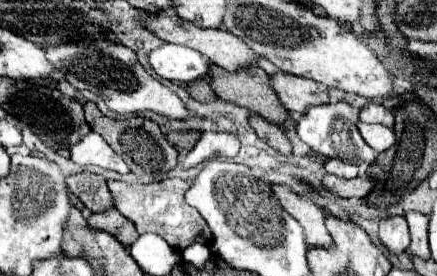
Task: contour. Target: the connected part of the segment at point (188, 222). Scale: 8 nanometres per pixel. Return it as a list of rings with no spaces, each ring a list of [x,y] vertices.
[[[163,179],[163,181],[153,181],[153,183],[125,183],[125,181],[107,181],[109,191],[113,195],[115,209],[119,209],[127,219],[131,219],[137,227],[139,233],[151,231],[161,235],[173,249],[183,251],[187,245],[201,241],[201,243],[211,243],[213,235],[201,219],[201,215],[185,203],[185,191],[189,189],[189,183],[183,179]]]

